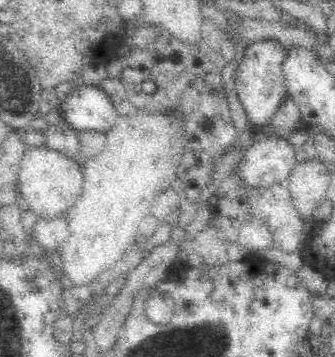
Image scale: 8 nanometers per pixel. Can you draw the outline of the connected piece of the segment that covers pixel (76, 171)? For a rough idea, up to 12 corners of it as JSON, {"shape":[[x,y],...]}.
{"shape":[[33,140],[17,170],[25,218],[54,219],[81,192],[82,167]]}

